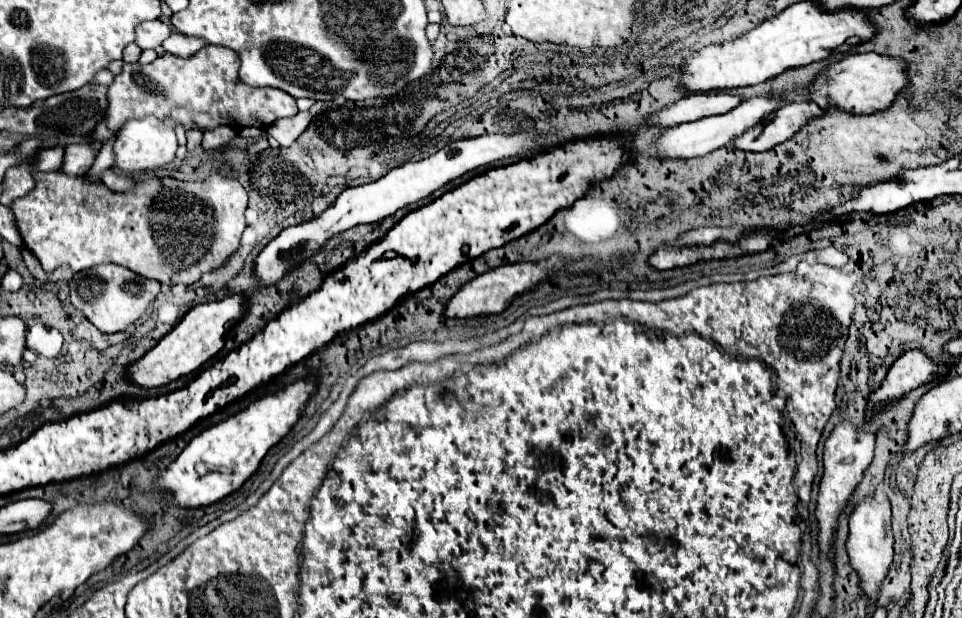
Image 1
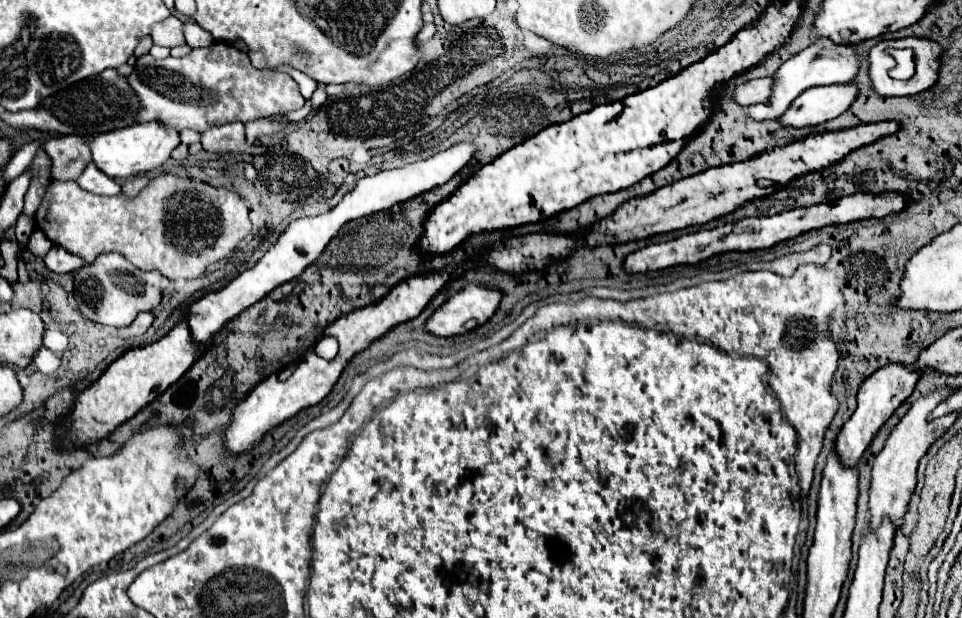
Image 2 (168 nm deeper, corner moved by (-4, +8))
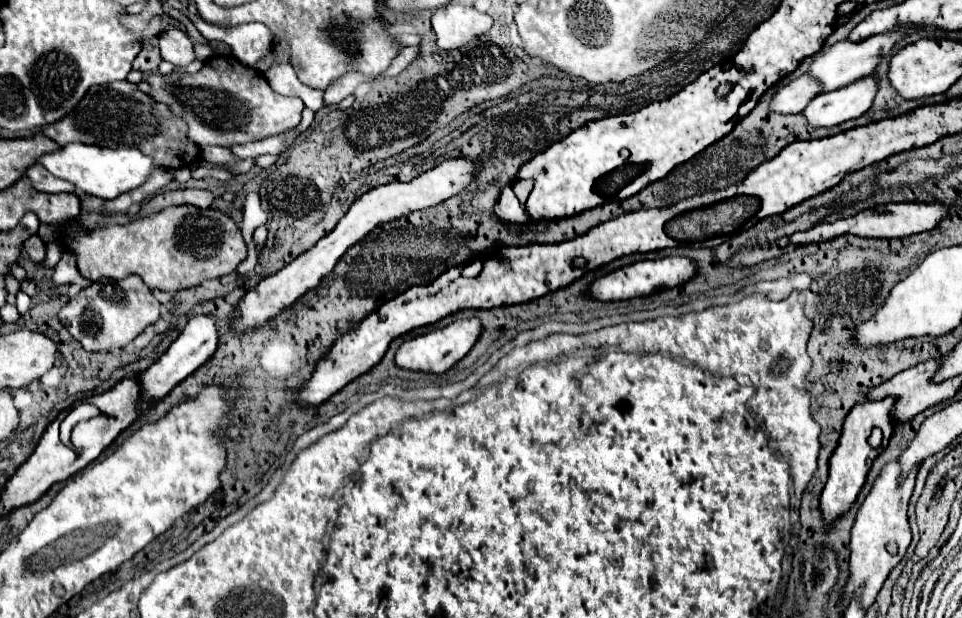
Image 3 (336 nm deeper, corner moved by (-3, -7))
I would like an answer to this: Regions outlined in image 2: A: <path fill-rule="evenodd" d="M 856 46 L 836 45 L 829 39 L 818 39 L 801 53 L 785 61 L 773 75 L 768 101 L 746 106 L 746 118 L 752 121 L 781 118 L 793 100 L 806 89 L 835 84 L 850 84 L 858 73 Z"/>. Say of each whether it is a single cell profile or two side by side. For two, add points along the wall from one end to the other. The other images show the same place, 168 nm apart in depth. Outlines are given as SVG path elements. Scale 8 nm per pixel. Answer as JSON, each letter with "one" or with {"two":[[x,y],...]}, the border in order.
{"A":"one"}

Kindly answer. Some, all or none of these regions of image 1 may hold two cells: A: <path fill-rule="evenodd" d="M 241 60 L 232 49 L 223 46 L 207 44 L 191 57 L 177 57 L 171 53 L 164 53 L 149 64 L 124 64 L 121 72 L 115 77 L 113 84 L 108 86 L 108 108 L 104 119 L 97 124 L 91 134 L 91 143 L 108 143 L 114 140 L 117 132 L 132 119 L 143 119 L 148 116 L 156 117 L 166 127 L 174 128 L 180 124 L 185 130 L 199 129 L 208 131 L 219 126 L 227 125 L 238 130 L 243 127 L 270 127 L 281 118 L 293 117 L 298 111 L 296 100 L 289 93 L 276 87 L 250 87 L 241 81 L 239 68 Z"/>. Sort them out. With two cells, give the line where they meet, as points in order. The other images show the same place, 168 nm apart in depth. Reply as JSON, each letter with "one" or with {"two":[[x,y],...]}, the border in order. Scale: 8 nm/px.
{"A":"one"}

